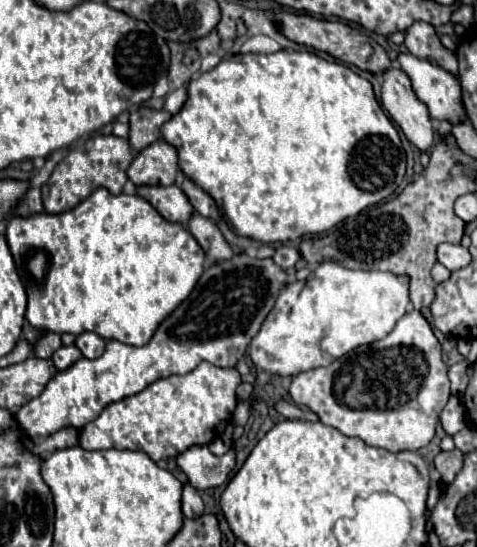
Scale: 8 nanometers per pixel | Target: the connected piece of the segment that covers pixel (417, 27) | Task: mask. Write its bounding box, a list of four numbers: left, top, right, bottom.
[405,21,459,79]

